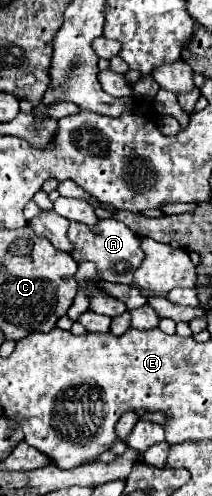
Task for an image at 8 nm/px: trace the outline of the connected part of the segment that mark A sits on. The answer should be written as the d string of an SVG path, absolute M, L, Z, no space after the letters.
M113 218L99 220L99 224L95 224L95 226L71 222L69 240L75 244L75 252L79 252L79 256L97 264L99 272L103 272L103 280L107 280L107 282L133 284L133 274L145 258L145 252L141 250L141 240L123 222L117 222Z

